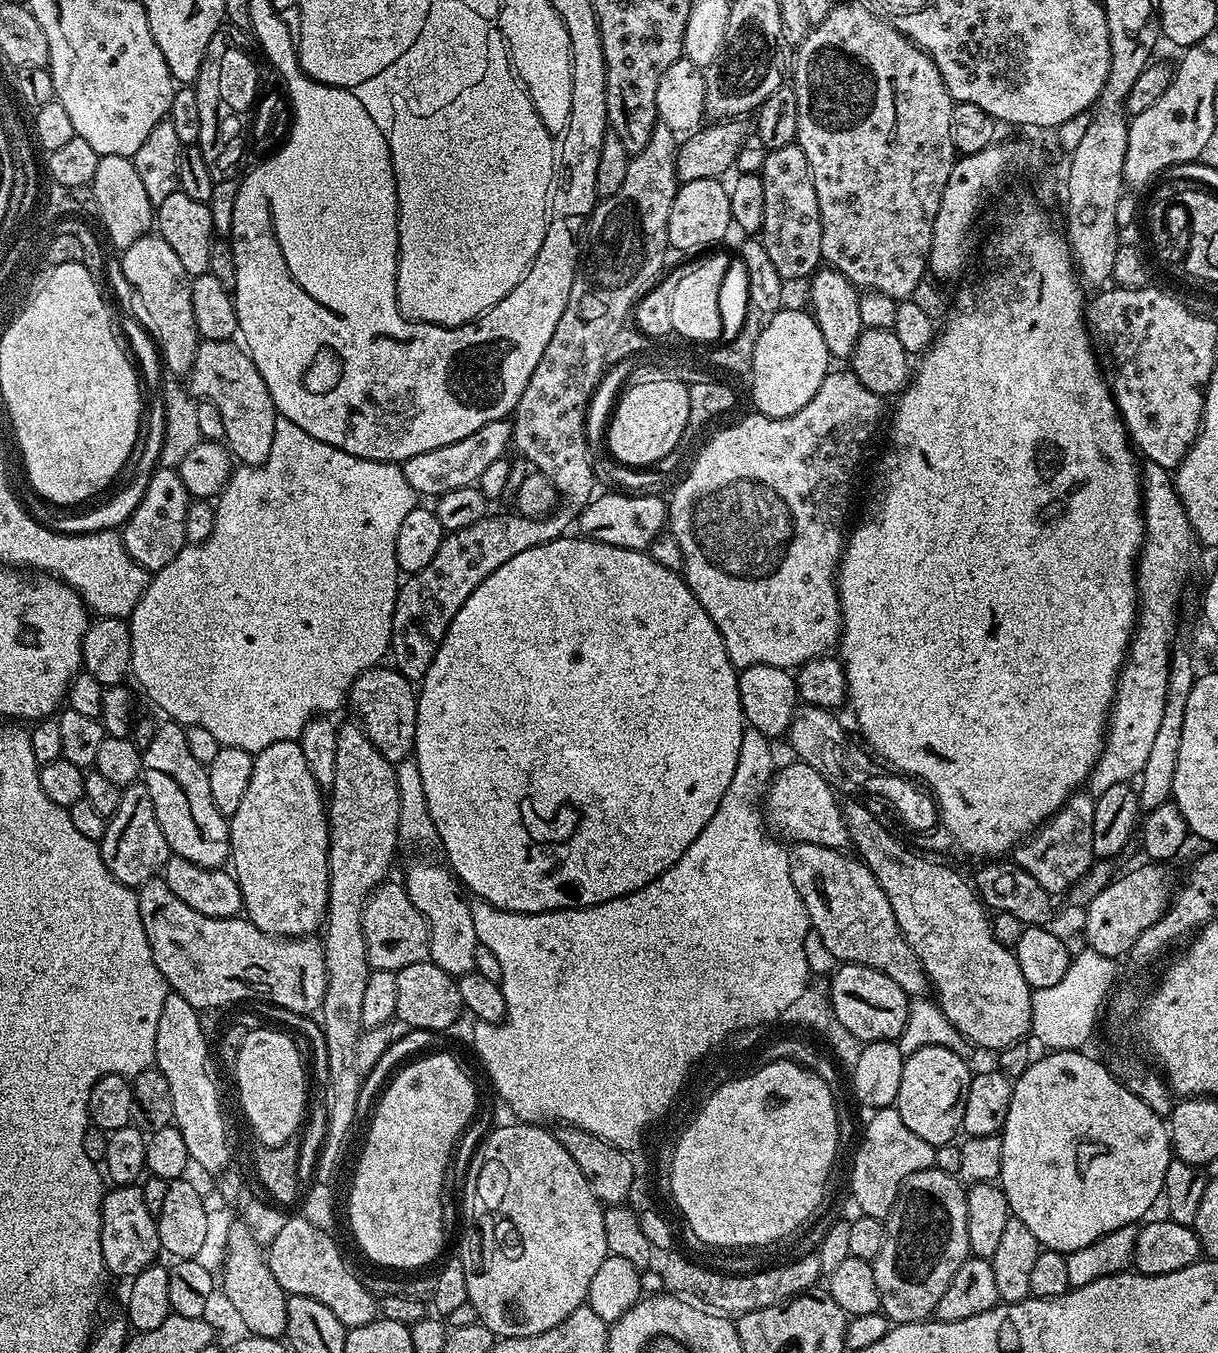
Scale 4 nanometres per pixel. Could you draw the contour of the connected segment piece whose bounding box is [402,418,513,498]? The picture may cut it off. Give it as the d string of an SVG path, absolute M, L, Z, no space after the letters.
M505 418L486 422L482 430L474 430L474 434L458 442L450 442L450 446L438 446L438 450L426 450L426 454L414 454L414 458L403 461L402 467L406 482L410 482L417 494L439 498L450 490L473 487L491 464L509 455L508 448L510 452L512 447L512 421Z

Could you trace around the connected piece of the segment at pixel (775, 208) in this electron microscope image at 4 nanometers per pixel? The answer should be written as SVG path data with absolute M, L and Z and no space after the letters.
M795 142L773 148L766 154L766 162L758 174L762 178L762 191L766 193L762 229L766 255L785 282L807 281L822 264L822 218L806 154L802 154L799 144Z

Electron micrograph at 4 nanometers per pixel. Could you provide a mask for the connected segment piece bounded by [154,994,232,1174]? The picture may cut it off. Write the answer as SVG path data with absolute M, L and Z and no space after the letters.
M170 994L162 1002L162 1018L158 1018L155 1067L170 1082L170 1098L174 1098L174 1126L186 1142L189 1161L208 1172L220 1174L231 1158L228 1149L228 1128L224 1125L224 1112L220 1109L220 1092L216 1080L208 1069L208 1040L200 1025L201 1013L186 998Z

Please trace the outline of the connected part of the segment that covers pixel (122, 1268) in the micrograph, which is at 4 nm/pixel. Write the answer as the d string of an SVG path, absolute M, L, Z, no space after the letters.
M121 1184L105 1191L102 1202L102 1258L105 1269L116 1276L131 1278L142 1270L157 1263L161 1255L160 1239L156 1229L156 1218L146 1210L146 1198L143 1187L136 1184Z

